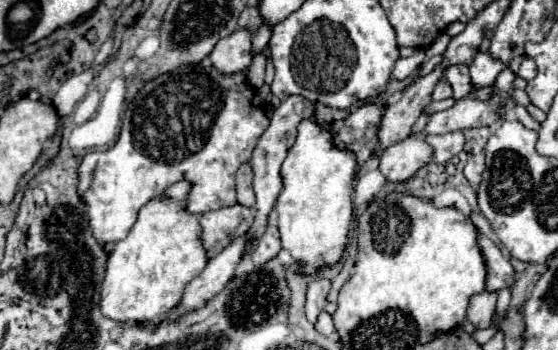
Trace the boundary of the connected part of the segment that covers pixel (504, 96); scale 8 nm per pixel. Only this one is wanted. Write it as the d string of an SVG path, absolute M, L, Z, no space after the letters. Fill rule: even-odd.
M503 68L493 84L493 96L485 102L475 98L457 100L449 110L429 116L429 124L423 134L447 134L453 130L493 126L501 116L505 116L513 106L513 82L517 74L511 68Z

